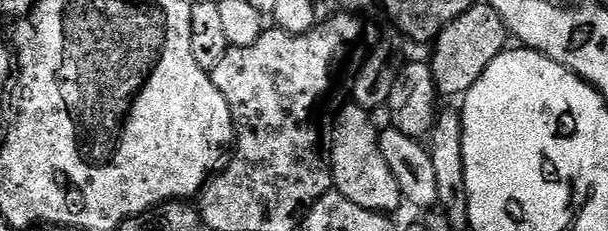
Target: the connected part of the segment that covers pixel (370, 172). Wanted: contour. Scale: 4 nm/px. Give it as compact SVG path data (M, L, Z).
M356 105L348 106L338 113L337 124L333 127L333 144L330 147L328 144L327 147L327 159L333 172L333 187L339 193L343 193L347 201L355 205L363 205L363 209L393 213L397 206L402 206L403 196L387 161L383 161L383 153L377 144L378 128L373 128L373 123L369 120L370 112L366 108Z

